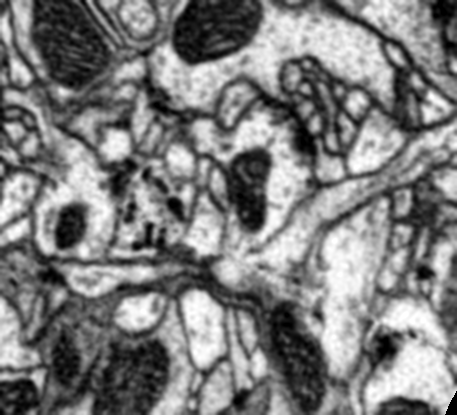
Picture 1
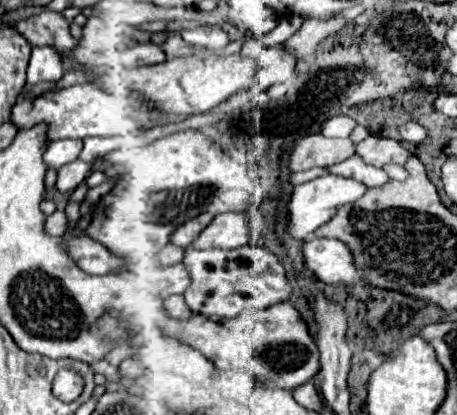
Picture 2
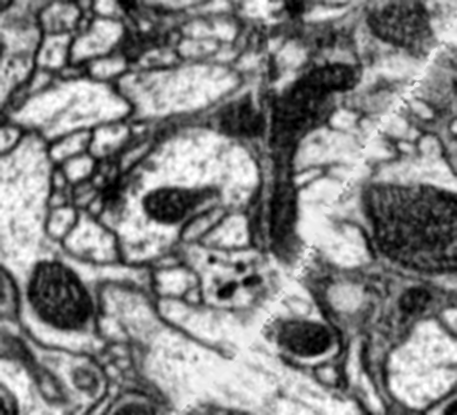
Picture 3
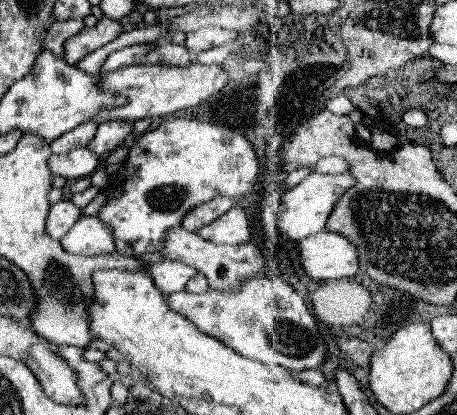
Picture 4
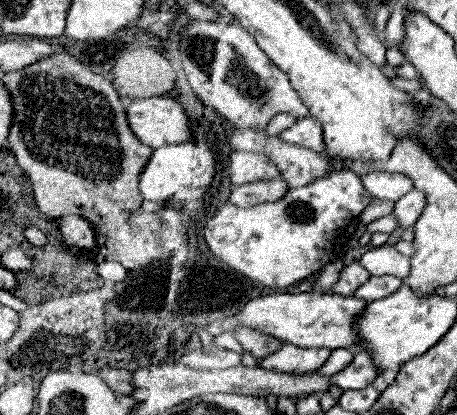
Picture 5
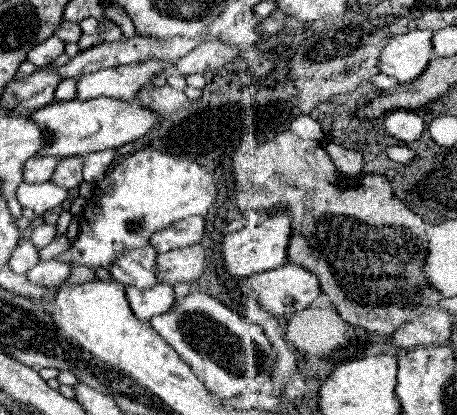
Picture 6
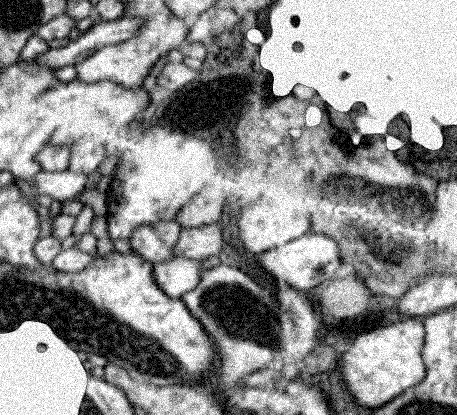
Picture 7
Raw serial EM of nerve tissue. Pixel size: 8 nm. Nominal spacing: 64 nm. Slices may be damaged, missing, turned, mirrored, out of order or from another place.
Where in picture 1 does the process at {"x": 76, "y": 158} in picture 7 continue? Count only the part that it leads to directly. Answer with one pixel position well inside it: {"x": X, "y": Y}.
{"x": 346, "y": 129}

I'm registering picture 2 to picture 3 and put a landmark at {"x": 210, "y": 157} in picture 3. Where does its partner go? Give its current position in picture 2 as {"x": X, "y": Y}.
{"x": 199, "y": 158}

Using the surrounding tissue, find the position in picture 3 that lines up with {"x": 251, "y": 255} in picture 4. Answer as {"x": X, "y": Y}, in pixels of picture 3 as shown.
{"x": 246, "y": 261}

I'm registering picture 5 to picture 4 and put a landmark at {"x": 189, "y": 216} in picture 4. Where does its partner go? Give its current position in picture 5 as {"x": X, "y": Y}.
{"x": 276, "y": 188}

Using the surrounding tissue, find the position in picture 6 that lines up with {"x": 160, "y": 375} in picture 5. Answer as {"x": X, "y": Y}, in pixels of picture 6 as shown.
{"x": 242, "y": 38}

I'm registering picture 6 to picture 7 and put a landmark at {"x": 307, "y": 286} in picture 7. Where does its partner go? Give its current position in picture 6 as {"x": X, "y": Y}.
{"x": 275, "y": 316}

